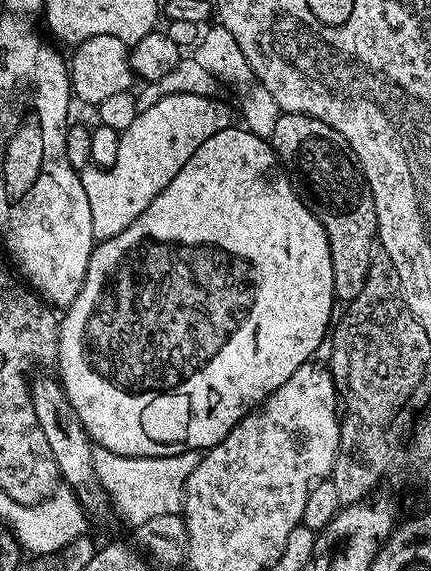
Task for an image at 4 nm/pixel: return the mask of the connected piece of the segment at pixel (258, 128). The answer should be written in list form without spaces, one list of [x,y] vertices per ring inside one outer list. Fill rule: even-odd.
[[[222,25],[214,26],[208,26],[200,34],[199,42],[193,48],[194,59],[206,72],[219,80],[224,88],[232,87],[240,95],[239,107],[243,110],[242,126],[257,137],[270,140],[281,114],[277,101],[273,101],[273,93],[269,93],[269,89],[265,89],[265,85],[255,78],[249,61],[245,61],[245,53],[241,53],[241,45],[237,45],[237,37],[233,37],[233,33],[229,33],[229,29]]]

